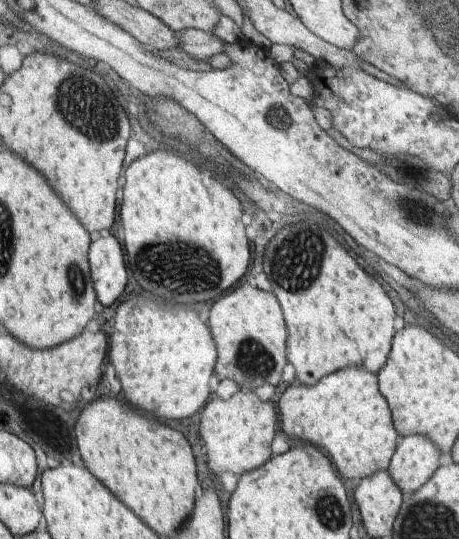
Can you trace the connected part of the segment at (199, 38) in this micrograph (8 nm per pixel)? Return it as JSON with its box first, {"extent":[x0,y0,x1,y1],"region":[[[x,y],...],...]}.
{"extent":[175,29,226,60],"region":[[[183,29],[175,32],[175,37],[179,41],[179,47],[193,57],[193,59],[209,60],[215,55],[223,54],[226,42],[219,39],[212,32],[205,32],[195,29]]]}

